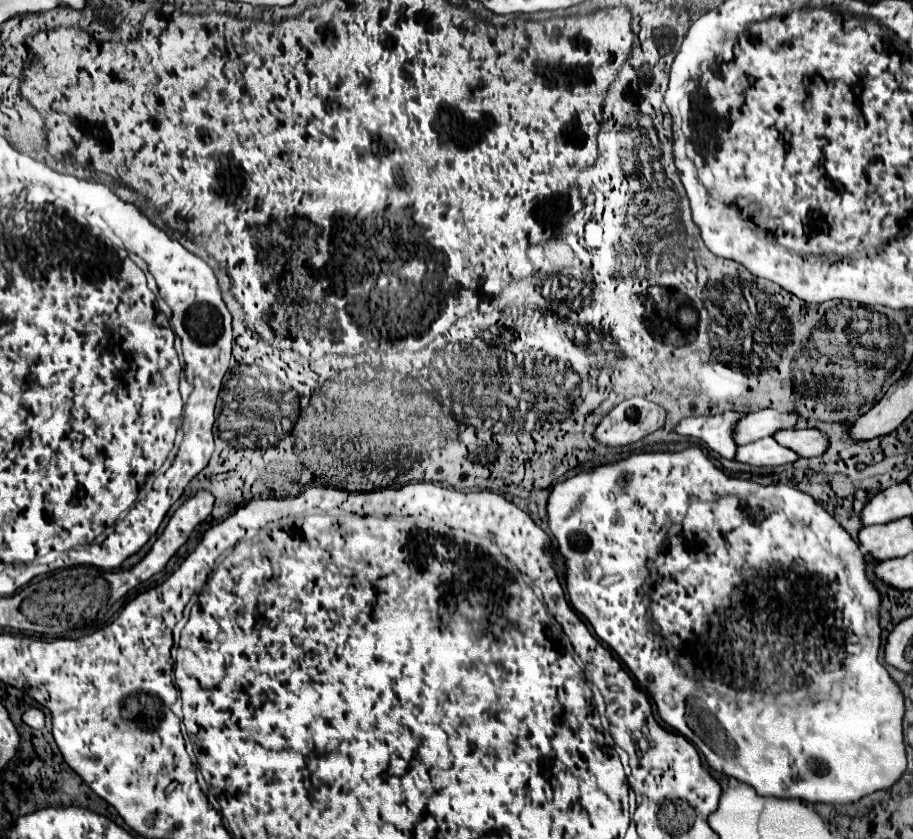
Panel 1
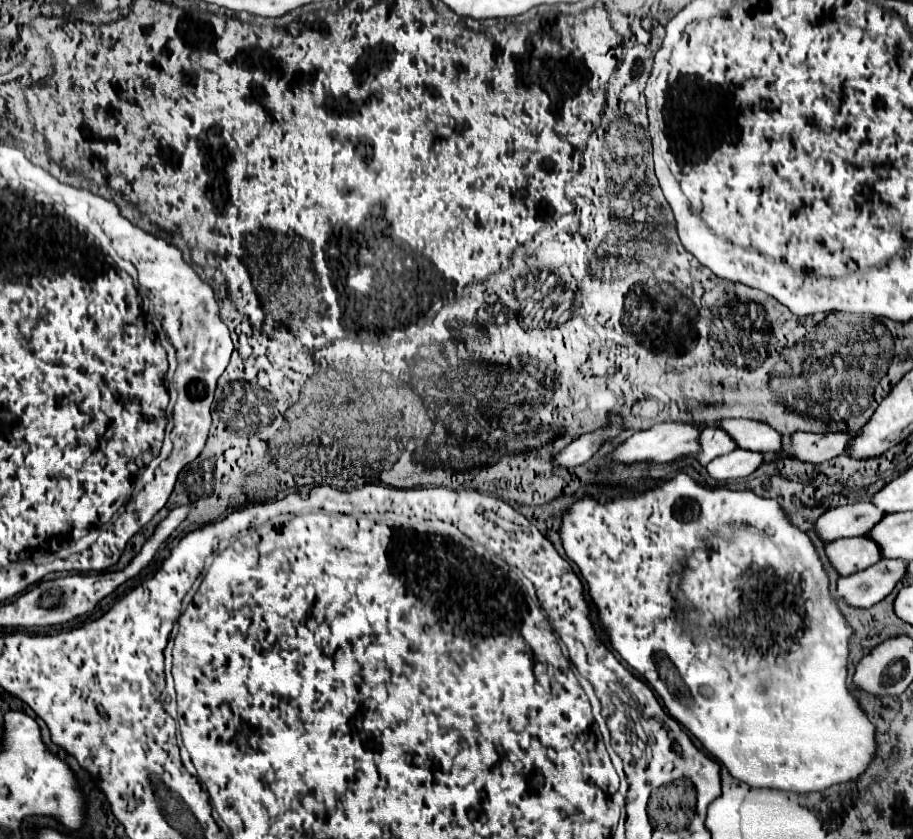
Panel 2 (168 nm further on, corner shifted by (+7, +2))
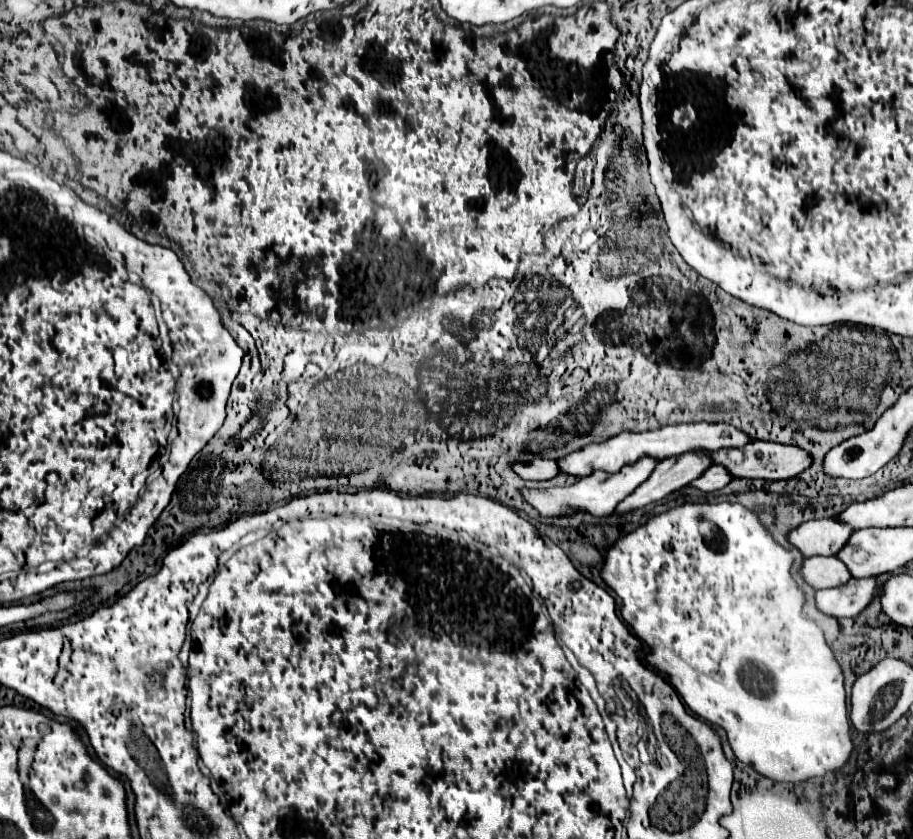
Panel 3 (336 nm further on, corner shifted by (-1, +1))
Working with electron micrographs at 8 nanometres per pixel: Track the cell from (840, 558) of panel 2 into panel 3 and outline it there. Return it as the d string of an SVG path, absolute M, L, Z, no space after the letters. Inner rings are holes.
M815 555L805 559L803 577L815 589L827 589L827 587L837 587L841 583L847 583L851 579L851 573L833 555L831 557Z

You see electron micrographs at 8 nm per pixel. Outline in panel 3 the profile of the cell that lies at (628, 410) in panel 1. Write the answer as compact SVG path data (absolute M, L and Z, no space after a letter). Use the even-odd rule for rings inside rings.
M533 459L529 463L513 463L513 469L523 479L543 481L559 475L559 467L555 467L555 459Z

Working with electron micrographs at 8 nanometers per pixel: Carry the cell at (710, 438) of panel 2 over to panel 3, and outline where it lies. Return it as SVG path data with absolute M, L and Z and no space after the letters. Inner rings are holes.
M691 451L691 455L679 455L675 459L665 459L655 467L651 477L635 489L625 501L621 501L615 509L617 515L623 515L631 509L645 507L651 501L659 501L671 491L677 491L691 481L695 481L699 475L703 475L713 463L707 459L711 455L709 451Z

